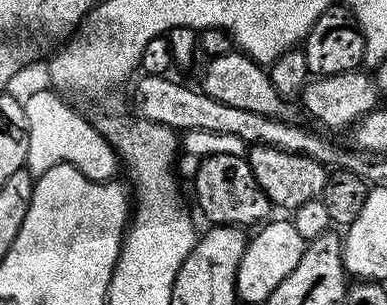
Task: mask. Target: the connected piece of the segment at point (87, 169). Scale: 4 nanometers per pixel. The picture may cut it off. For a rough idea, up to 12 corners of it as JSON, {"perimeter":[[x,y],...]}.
{"perimeter":[[56,91],[22,101],[26,169],[69,163],[96,182],[119,160],[98,127]]}

